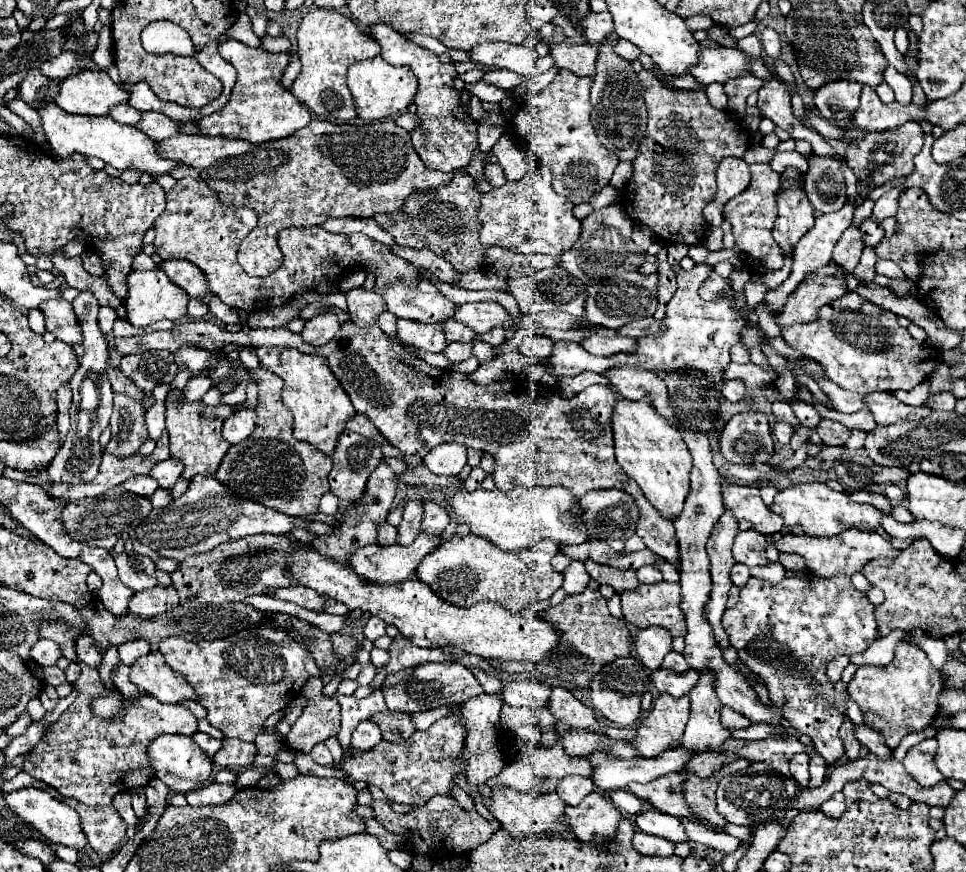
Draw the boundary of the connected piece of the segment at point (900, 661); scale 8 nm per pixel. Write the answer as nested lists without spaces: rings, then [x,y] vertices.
[[[899,642],[891,664],[859,666],[847,690],[863,710],[865,724],[881,732],[885,744],[895,750],[907,734],[921,732],[933,724],[935,716],[939,714],[939,694],[943,692],[943,680],[939,670],[933,668],[927,654],[919,646],[911,642]]]

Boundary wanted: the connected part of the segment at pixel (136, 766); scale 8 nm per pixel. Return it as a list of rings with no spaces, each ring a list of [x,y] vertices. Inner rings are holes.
[[[43,620],[39,627],[39,635],[41,638],[55,640],[63,656],[81,666],[81,676],[75,682],[75,686],[79,688],[79,696],[75,698],[75,702],[45,732],[39,744],[35,744],[29,752],[23,754],[25,760],[23,772],[27,772],[29,776],[53,786],[63,796],[75,798],[87,806],[107,806],[111,804],[115,794],[145,786],[155,776],[145,754],[147,744],[155,736],[161,734],[191,736],[197,732],[197,718],[191,714],[191,710],[179,704],[161,704],[153,696],[141,696],[135,702],[125,700],[125,710],[113,720],[97,718],[91,712],[89,702],[91,698],[103,696],[109,690],[99,680],[97,670],[79,662],[73,650],[73,642],[79,636],[87,635],[87,632],[81,628],[67,626],[65,622]]]

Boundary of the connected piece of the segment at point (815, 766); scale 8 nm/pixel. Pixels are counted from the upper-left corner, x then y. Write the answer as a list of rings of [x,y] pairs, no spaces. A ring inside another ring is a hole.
[[[819,754],[811,756],[811,762],[809,762],[809,788],[819,788],[819,784],[823,784],[825,780],[825,770],[827,770],[827,764],[823,764],[823,758]]]

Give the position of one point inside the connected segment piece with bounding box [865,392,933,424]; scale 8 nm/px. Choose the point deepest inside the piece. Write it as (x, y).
(886, 408)

